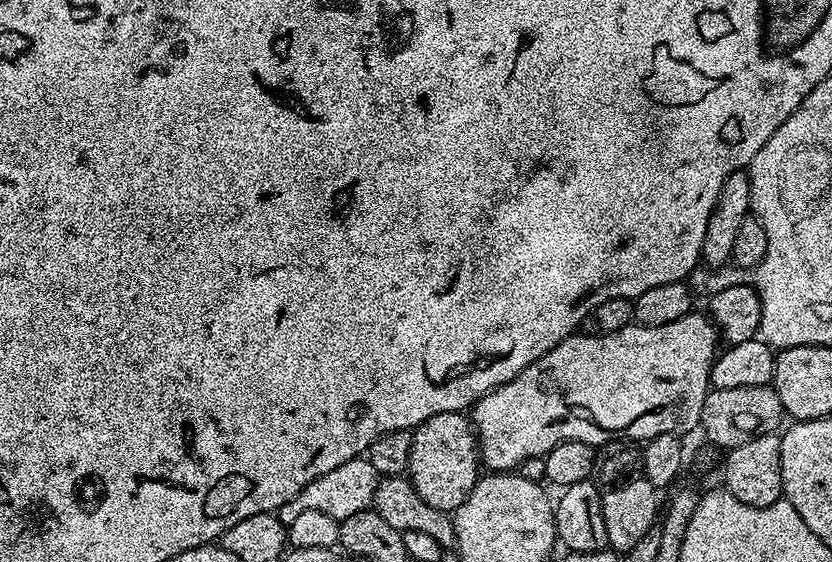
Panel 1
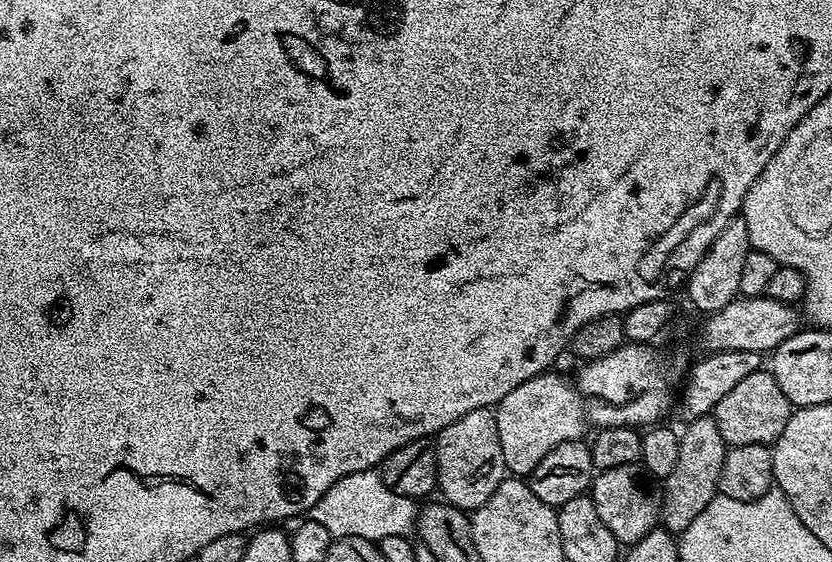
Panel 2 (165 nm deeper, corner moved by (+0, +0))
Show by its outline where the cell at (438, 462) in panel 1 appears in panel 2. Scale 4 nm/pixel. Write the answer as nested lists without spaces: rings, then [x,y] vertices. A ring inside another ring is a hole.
[[[492,408],[470,410],[470,414],[462,414],[458,422],[450,422],[450,426],[436,433],[434,447],[438,462],[436,487],[439,495],[444,495],[441,497],[447,503],[469,514],[480,508],[506,478],[502,441],[498,438],[498,422]]]

